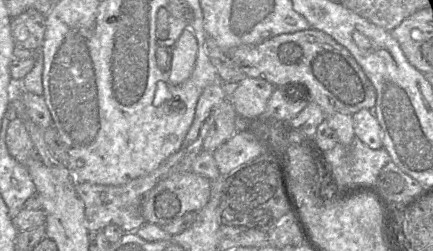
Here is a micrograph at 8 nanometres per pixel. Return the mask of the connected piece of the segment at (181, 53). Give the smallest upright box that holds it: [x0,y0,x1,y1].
[169,30,198,85]

